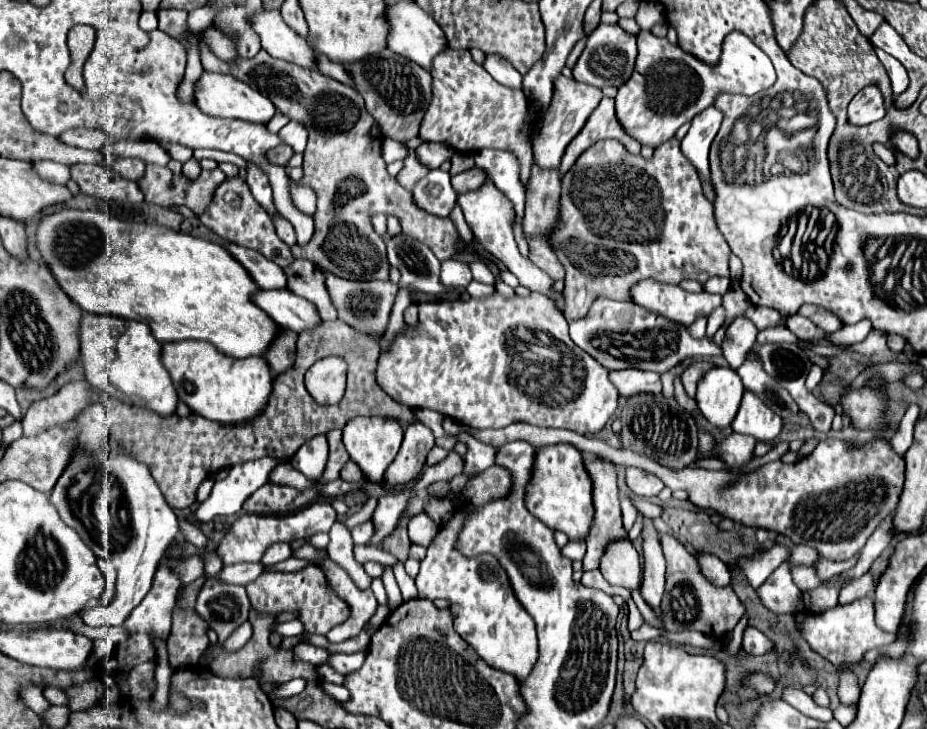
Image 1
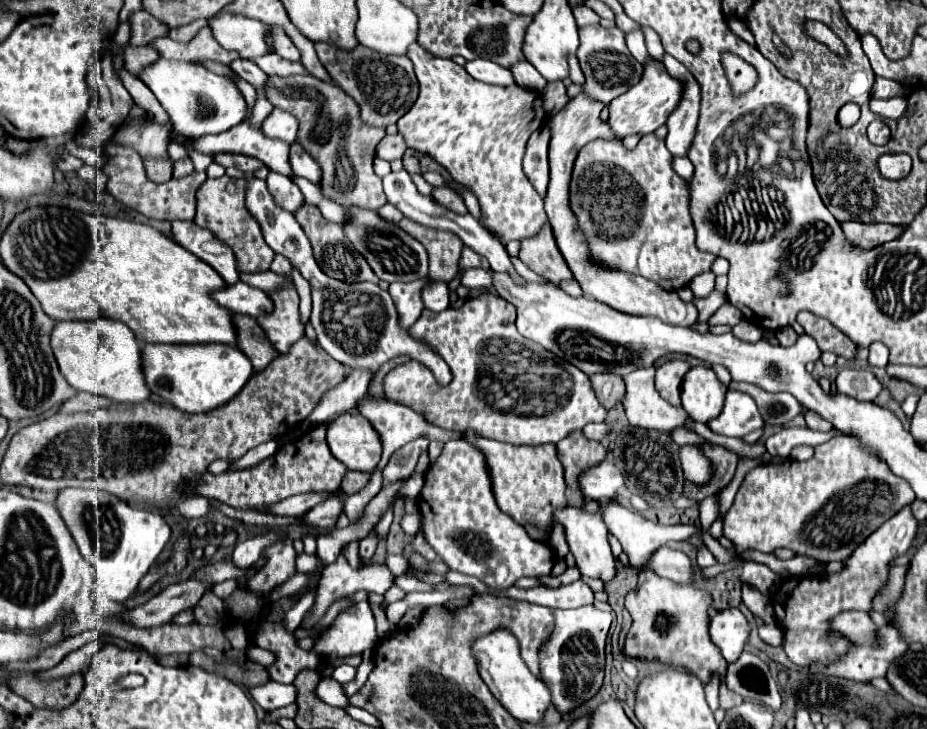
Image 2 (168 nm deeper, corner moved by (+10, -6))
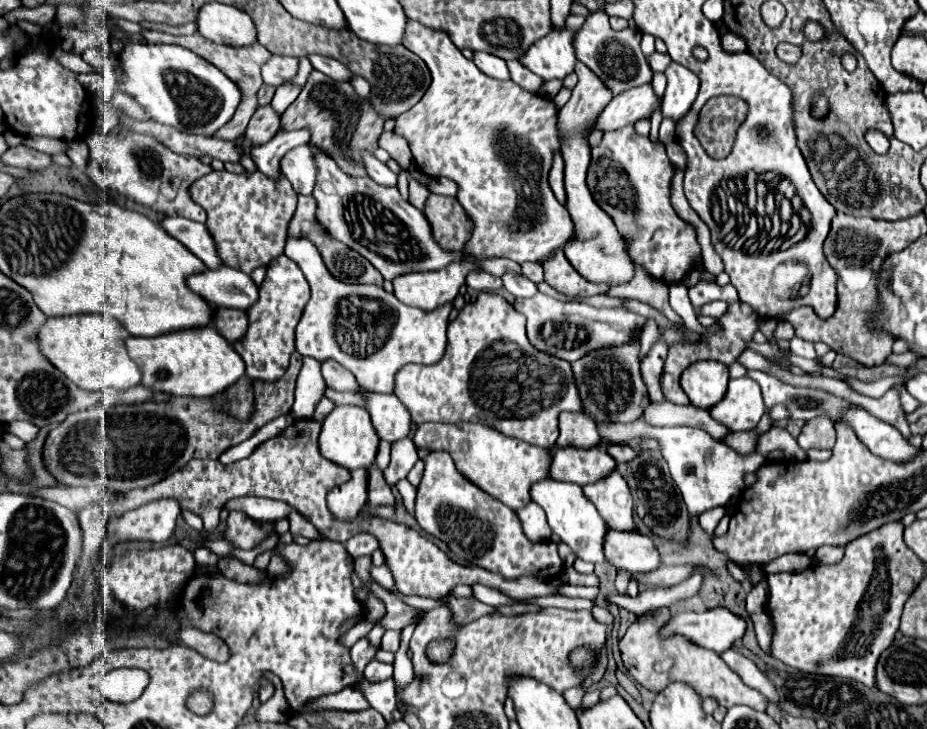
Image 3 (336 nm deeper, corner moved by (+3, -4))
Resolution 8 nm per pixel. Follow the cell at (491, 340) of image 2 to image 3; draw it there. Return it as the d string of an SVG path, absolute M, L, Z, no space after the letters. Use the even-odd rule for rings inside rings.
M492 291L478 293L474 303L466 303L458 317L448 325L448 345L444 359L432 367L426 365L404 365L396 373L394 393L406 407L412 411L412 419L416 425L424 421L444 421L444 423L458 423L458 421L474 421L494 427L496 431L522 439L536 447L554 447L558 439L558 417L564 411L570 413L586 413L578 387L574 383L574 373L568 361L552 357L548 353L538 351L526 337L526 319L520 315L512 303L508 303L502 295ZM544 377L562 377L560 383L554 379ZM502 379L502 381L492 381Z

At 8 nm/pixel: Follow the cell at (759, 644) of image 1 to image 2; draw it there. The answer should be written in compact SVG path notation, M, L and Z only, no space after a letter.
M733 607L721 609L709 619L709 637L727 663L733 663L743 653L749 631L751 627L745 621L745 615Z

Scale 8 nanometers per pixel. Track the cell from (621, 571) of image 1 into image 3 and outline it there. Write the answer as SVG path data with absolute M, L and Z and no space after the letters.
M544 479L540 483L534 483L530 493L532 493L532 501L538 503L546 511L548 523L562 543L566 543L584 561L606 563L604 537L608 533L608 525L580 487L576 487L574 483L560 483L554 479Z

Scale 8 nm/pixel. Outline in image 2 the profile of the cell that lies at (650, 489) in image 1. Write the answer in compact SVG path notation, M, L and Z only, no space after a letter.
M601 461L601 465L591 465L589 469L581 471L577 485L587 501L603 497L609 499L615 497L617 489L623 487L623 475L609 461Z

